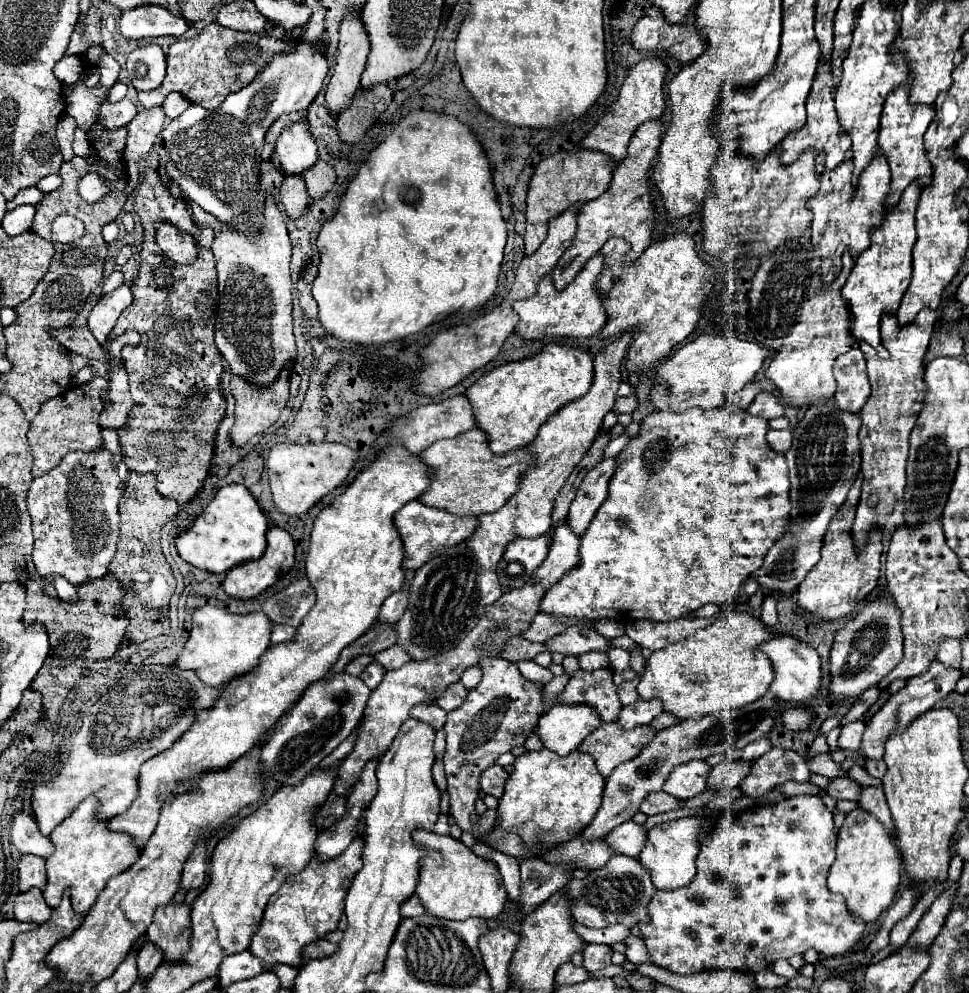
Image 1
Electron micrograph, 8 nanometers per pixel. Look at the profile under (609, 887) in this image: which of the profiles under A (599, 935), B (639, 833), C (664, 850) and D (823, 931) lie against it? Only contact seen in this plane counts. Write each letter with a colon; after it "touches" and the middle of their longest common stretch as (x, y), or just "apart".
A: touches (603, 927)
B: touches (626, 855)
C: touches (648, 873)
D: touches (647, 908)

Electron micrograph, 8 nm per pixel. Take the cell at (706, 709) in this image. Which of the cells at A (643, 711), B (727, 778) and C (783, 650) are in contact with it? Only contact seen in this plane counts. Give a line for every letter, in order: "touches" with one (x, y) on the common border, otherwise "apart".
A: touches (657, 701)
B: apart
C: touches (769, 659)

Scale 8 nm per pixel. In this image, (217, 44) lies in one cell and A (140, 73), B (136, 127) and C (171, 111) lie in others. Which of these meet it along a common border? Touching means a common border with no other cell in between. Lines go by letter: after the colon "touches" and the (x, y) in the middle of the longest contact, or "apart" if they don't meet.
A: touches (161, 82)
B: touches (153, 106)
C: touches (179, 93)

